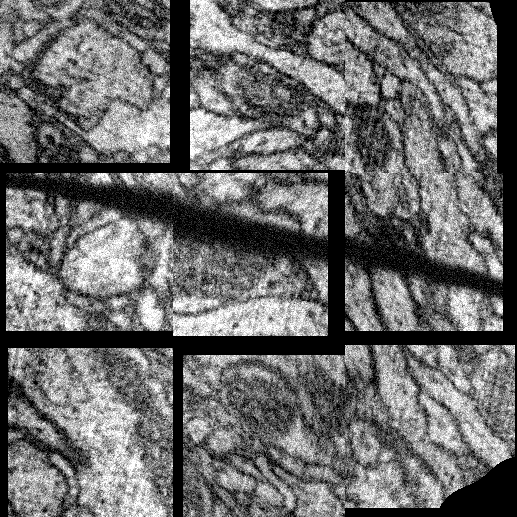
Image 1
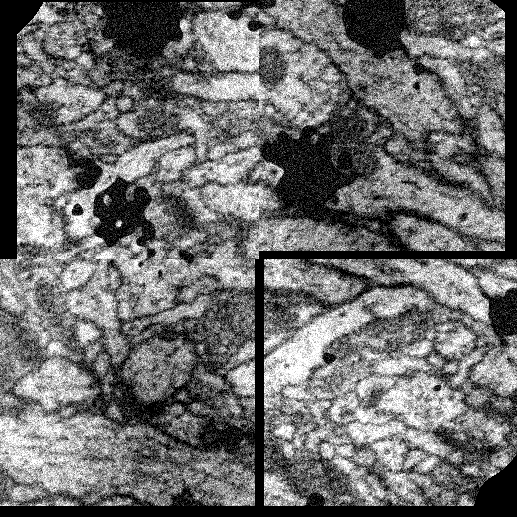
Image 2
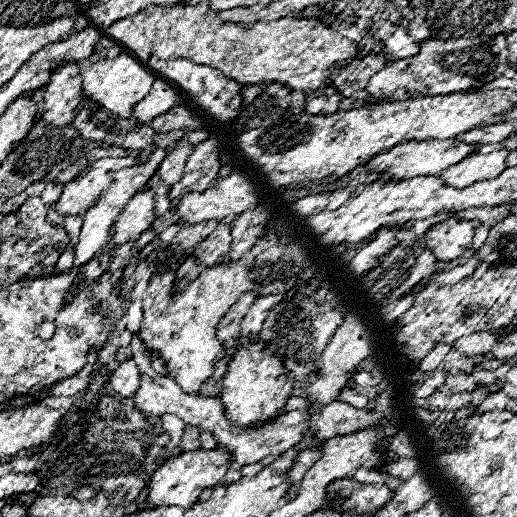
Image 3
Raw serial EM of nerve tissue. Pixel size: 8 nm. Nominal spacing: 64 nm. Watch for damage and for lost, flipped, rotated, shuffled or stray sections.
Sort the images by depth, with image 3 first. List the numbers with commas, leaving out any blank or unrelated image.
3, 2, 1

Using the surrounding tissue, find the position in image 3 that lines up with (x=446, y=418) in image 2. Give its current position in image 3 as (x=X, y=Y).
(x=486, y=308)

